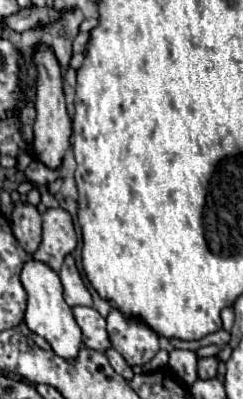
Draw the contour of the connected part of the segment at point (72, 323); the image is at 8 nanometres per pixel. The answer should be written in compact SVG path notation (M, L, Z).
M29 259L23 265L21 281L23 281L23 287L27 291L27 311L25 311L24 323L27 323L27 327L33 333L41 335L59 357L73 363L79 355L79 349L83 347L81 329L79 329L79 325L71 313L71 307L63 299L63 287L61 287L59 275L55 271L51 271L45 263Z

